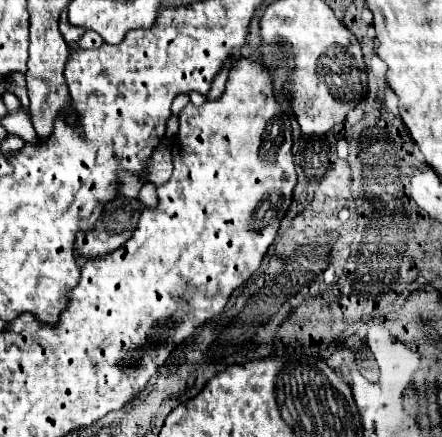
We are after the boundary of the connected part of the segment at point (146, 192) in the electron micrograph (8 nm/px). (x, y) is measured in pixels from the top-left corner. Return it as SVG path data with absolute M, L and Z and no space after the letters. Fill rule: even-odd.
M145 183L143 185L143 189L141 189L141 193L139 193L139 199L143 201L143 205L145 207L153 207L155 203L157 203L157 193L155 193L155 185L153 183Z

